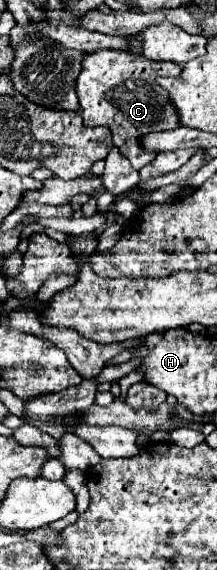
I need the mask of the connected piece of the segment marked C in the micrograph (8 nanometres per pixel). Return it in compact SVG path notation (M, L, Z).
M99 50L85 54L81 62L81 74L77 78L77 96L79 96L79 114L83 118L85 126L107 126L113 134L113 144L121 150L125 158L133 164L135 170L143 168L153 160L153 152L145 152L139 146L139 136L145 132L157 132L157 130L169 130L177 128L177 114L173 112L173 106L169 104L167 92L157 84L157 76L177 76L181 72L181 66L169 64L169 62L155 62L145 56L129 56L125 50Z

